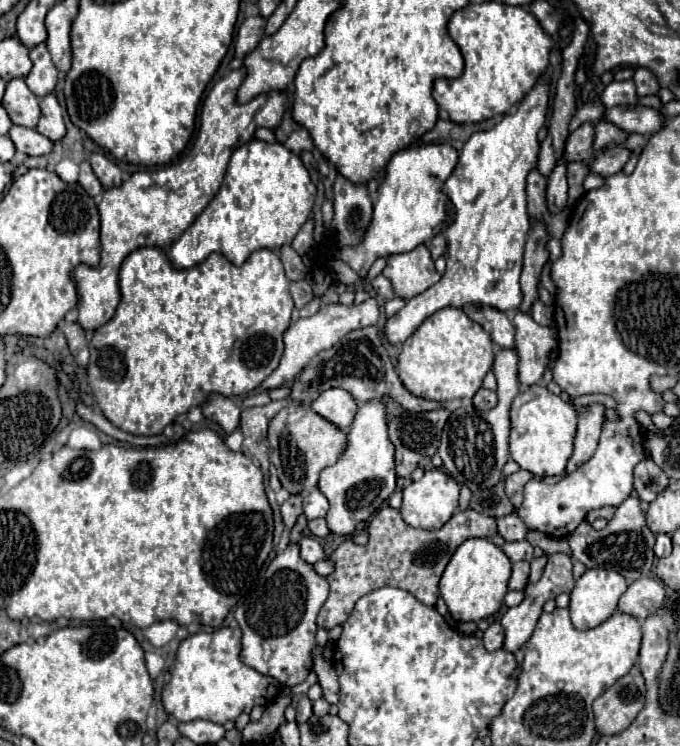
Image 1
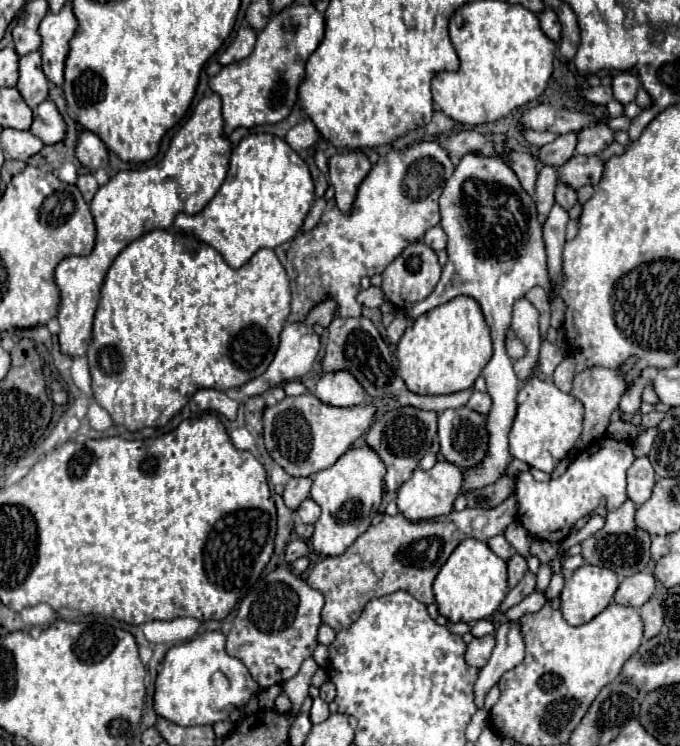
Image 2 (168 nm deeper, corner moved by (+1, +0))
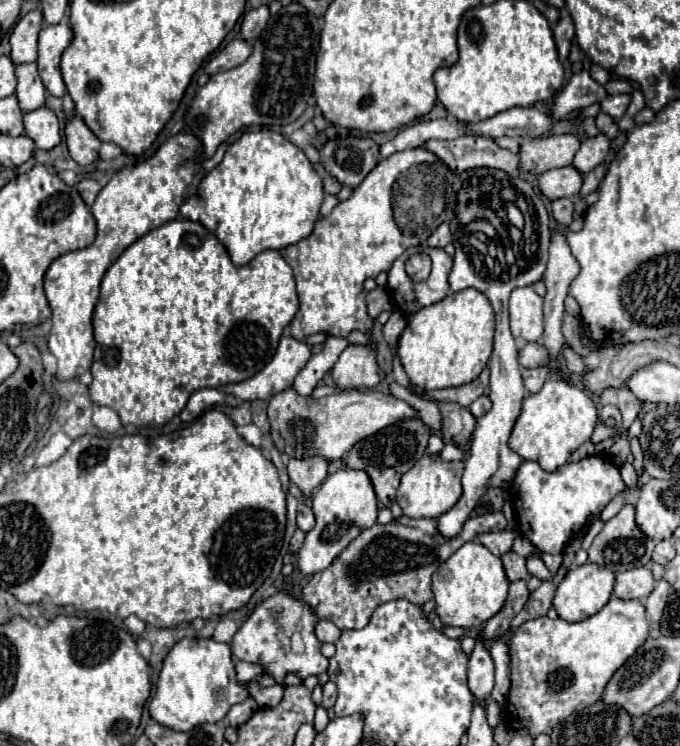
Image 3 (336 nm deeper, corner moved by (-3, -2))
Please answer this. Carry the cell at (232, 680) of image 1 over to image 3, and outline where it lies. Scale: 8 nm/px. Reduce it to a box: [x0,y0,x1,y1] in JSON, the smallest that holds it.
[150,638,248,730]

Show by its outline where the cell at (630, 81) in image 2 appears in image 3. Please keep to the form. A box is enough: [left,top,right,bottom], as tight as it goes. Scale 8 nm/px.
[600,94,630,122]

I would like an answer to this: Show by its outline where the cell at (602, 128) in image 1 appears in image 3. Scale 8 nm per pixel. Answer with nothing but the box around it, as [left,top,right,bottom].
[574,134,610,174]

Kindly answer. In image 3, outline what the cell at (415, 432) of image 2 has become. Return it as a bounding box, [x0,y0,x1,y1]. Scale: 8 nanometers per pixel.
[344,418,430,506]

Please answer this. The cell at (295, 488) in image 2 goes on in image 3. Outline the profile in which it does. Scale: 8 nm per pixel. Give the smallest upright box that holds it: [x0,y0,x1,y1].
[288,458,328,498]

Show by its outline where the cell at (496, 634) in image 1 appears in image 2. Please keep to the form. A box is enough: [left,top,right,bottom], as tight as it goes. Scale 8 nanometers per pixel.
[466,634,496,668]

